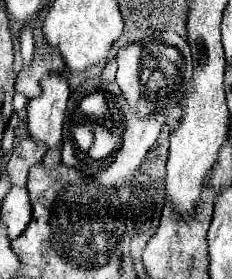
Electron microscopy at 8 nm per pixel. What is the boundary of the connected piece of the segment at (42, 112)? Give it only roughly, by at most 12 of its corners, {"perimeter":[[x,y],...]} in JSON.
{"perimeter":[[62,74],[42,80],[28,104],[28,132],[46,148],[62,146],[70,96]]}

